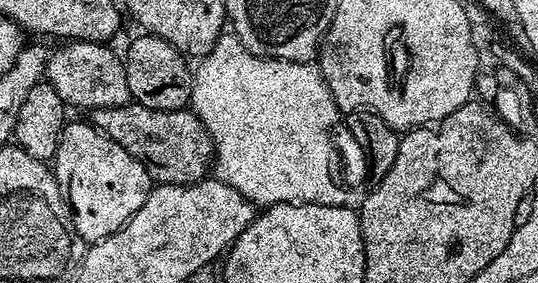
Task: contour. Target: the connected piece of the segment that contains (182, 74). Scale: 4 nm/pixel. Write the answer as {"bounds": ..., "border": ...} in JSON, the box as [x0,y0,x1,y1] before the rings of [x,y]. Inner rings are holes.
{"bounds":[125,34,193,111],"border":[[[139,34],[139,37],[132,42],[125,52],[125,74],[129,78],[129,90],[131,99],[136,104],[145,107],[152,107],[157,111],[177,111],[186,109],[191,102],[191,85],[193,83],[193,72],[189,67],[188,57],[182,52],[178,52],[168,40],[163,40],[159,36],[150,34]]]}

